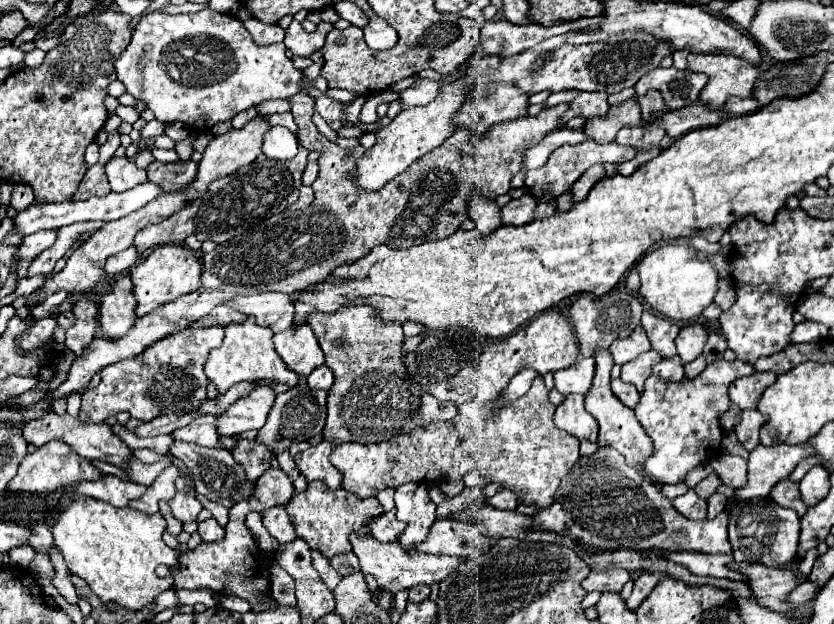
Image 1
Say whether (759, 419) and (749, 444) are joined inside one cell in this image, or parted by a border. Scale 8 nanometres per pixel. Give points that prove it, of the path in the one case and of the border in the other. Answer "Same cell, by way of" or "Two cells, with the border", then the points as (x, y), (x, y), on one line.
Same cell, by way of (754, 437)

